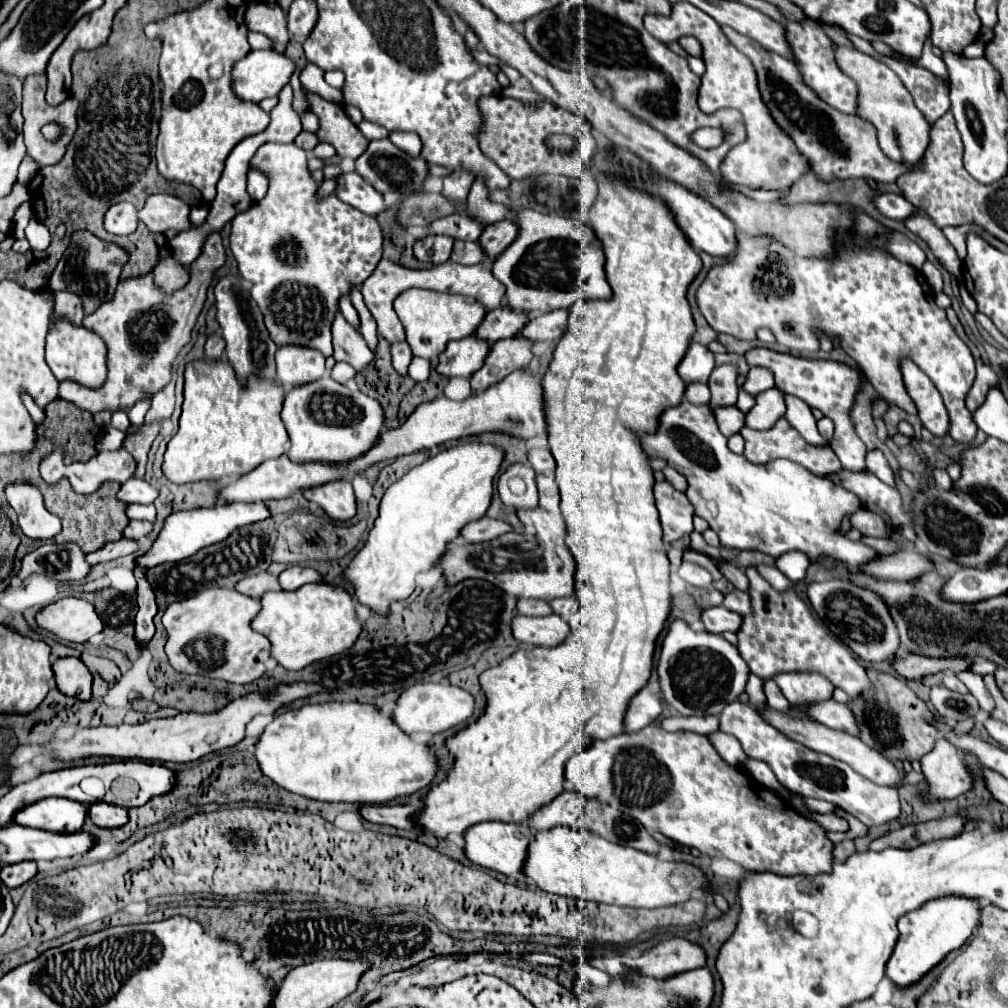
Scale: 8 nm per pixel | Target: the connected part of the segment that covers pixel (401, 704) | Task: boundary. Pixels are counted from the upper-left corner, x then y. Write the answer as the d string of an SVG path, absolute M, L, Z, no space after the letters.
M414 684L412 688L404 690L398 696L396 708L392 712L392 720L406 734L410 734L410 732L438 734L438 732L444 732L448 728L464 724L464 720L468 720L474 714L474 708L476 708L474 698L458 686L450 686L450 684Z

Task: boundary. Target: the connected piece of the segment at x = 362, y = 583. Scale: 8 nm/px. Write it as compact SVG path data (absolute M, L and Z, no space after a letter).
M458 444L414 466L394 482L380 502L380 516L364 548L344 570L356 600L372 612L388 616L394 600L408 598L414 592L416 576L432 568L444 554L446 544L458 536L460 528L486 514L494 492L494 476L502 460L504 450L494 444Z

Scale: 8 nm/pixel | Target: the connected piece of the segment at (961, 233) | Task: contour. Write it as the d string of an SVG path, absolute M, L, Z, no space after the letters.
M964 226L964 228L942 228L944 236L950 240L950 244L956 248L958 256L961 260L966 258L966 236L970 232L976 232L980 234L982 238L986 238L986 232L984 230L974 230L974 226Z

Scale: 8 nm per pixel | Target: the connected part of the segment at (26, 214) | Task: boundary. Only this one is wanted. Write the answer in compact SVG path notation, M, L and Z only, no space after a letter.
M22 204L22 208L14 216L14 236L16 238L24 236L24 228L28 226L28 222L30 222L30 206Z

